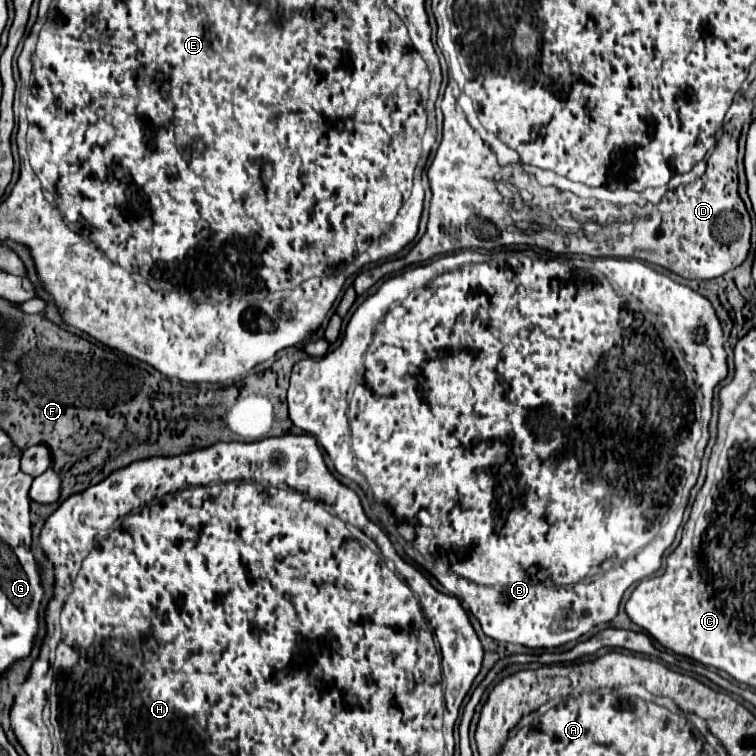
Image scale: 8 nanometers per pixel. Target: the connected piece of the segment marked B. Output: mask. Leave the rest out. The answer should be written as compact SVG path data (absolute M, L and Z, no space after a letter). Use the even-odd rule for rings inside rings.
M459 251L453 255L433 259L431 263L407 269L405 273L387 279L373 295L367 295L367 299L351 315L341 345L323 355L321 359L307 357L299 361L291 373L287 403L293 425L303 429L305 433L311 433L317 439L317 443L327 451L335 469L343 477L361 487L369 487L369 495L373 495L377 501L375 509L379 505L391 511L395 519L395 529L399 537L403 537L405 553L425 571L429 571L451 595L455 595L463 605L467 605L469 611L481 623L483 633L495 641L517 643L529 649L555 649L569 641L577 641L581 635L585 635L587 631L591 631L601 623L613 621L623 593L633 583L639 583L645 577L659 571L661 557L675 539L675 531L683 521L683 509L689 500L690 490L700 473L700 461L709 440L708 427L703 430L701 437L701 420L710 421L713 389L717 387L719 381L727 377L727 353L723 349L723 333L715 309L703 295L672 279L670 274L673 272L665 267L637 261L633 257L613 258L617 259L589 259L589 261L575 257L535 259L529 257L527 253L515 257L513 253L507 251ZM689 363L697 371L697 383L693 383ZM695 447L697 462L693 462ZM691 463L693 478L689 478L685 484L685 475L691 473ZM679 485L681 485L681 507L675 505Z

